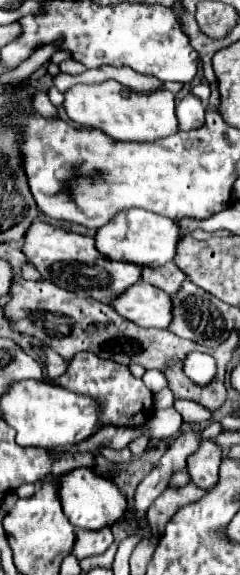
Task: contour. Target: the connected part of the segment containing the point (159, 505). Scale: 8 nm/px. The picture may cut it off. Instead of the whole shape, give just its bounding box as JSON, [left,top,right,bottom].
[147,484,209,538]

